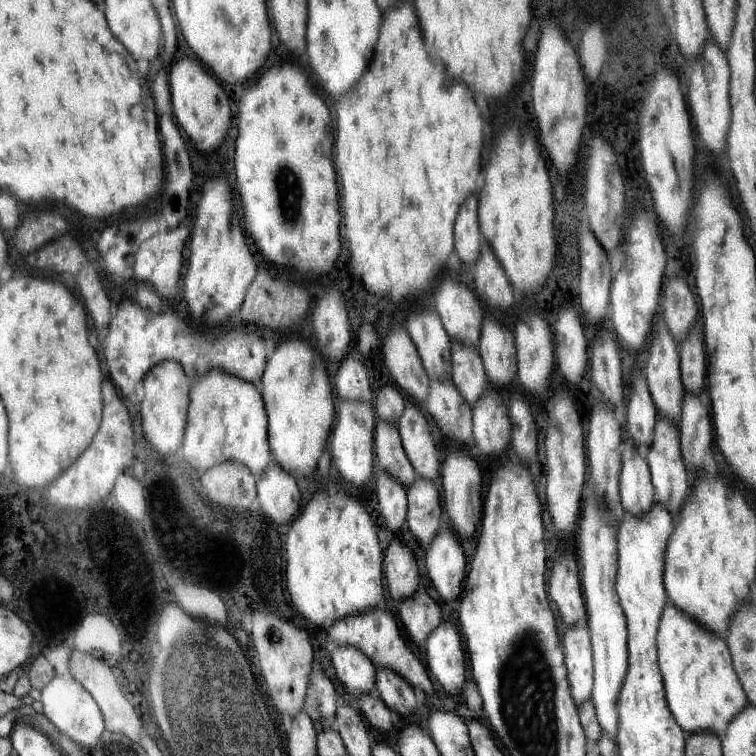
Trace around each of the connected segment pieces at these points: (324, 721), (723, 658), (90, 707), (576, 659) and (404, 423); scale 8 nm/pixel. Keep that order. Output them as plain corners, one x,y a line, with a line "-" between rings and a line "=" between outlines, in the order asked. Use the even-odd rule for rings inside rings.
324,672
310,674
303,712
308,714
315,732
337,730
334,714
338,701
337,692
=
668,599
658,624
656,650
666,702
674,720
686,736
710,733
722,740
729,724
748,706
726,641
701,627
=
57,675
40,691
43,715
55,728
79,743
87,753
97,749
100,737
105,731
105,722
92,695
78,681
67,681
=
587,623
578,626
567,626
561,642
564,663
568,670
568,681
570,692
576,707
591,698
593,690
593,655
591,650
591,639
589,625
=
406,400
397,424
402,446
417,476
433,483
440,476
440,462
436,458
436,444
430,433
429,420
418,410
416,402

